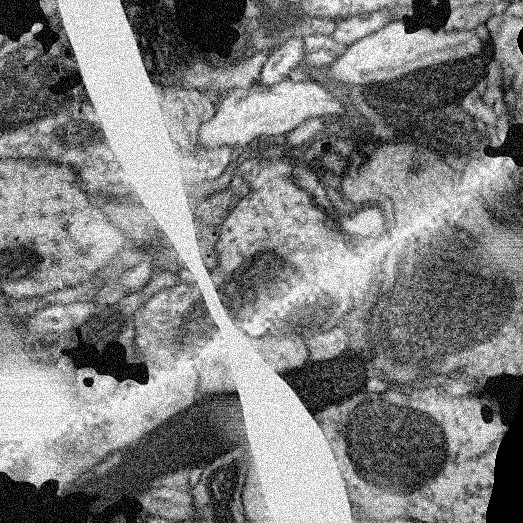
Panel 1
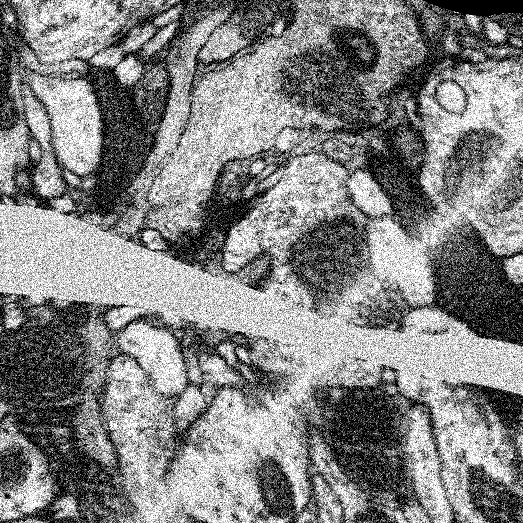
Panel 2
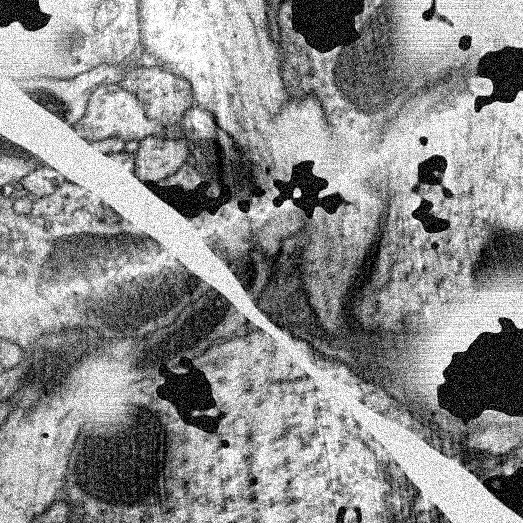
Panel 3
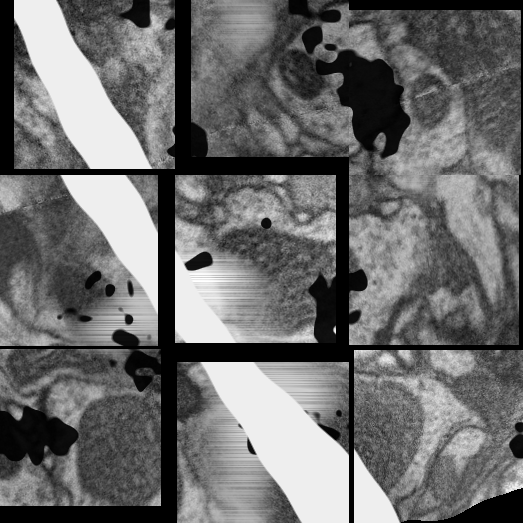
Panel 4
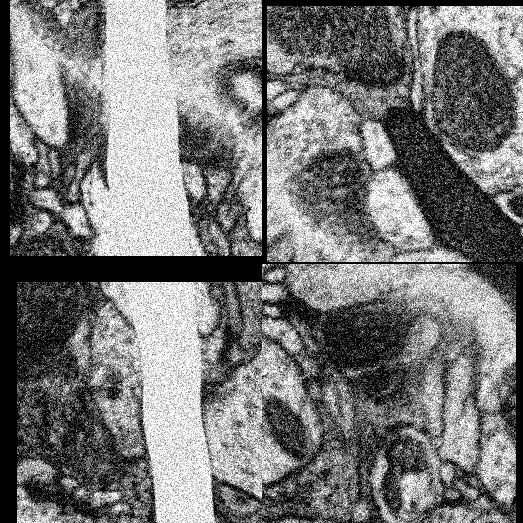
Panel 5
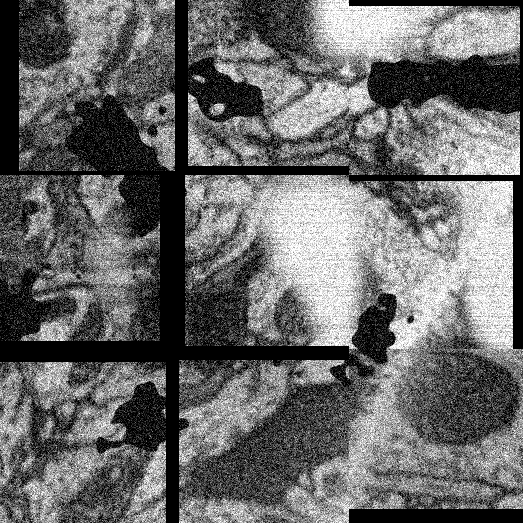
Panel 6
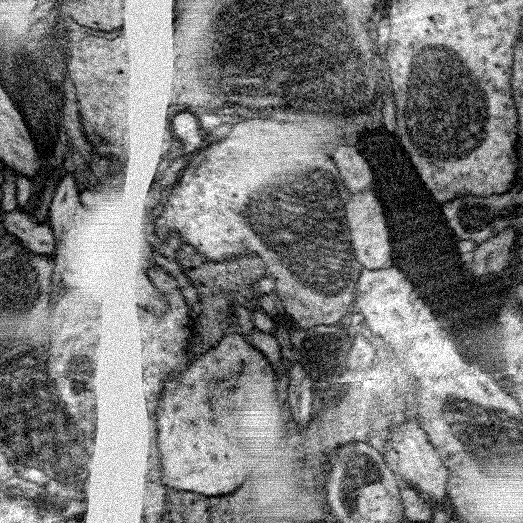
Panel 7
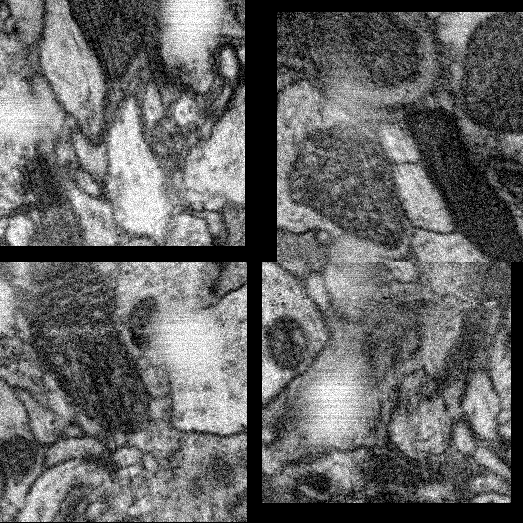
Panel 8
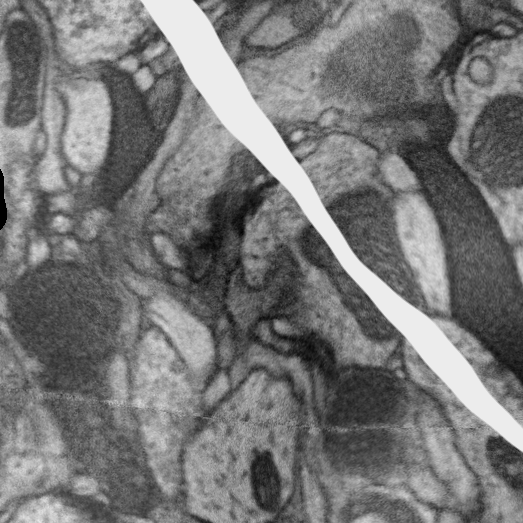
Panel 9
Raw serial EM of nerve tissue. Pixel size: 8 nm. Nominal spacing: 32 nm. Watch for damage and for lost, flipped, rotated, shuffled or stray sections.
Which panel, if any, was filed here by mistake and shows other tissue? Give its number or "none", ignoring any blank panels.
3

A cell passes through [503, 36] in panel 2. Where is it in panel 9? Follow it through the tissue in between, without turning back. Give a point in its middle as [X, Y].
[521, 1]

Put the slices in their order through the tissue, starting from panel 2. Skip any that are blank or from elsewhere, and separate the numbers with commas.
2, 9, 6, 5, 7, 1, 8, 4

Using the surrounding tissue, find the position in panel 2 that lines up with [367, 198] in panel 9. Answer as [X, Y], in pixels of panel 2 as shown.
[345, 224]

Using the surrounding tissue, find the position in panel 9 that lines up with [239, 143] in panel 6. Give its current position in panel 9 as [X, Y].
[214, 393]

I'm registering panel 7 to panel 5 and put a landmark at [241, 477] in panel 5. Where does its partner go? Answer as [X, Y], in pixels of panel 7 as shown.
[192, 478]

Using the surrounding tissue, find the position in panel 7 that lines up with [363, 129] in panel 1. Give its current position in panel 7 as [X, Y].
[78, 140]

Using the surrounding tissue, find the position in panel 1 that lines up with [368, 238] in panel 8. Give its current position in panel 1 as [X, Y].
[190, 321]

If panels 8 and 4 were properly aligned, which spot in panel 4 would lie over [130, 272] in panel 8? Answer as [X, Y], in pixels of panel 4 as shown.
[456, 141]

